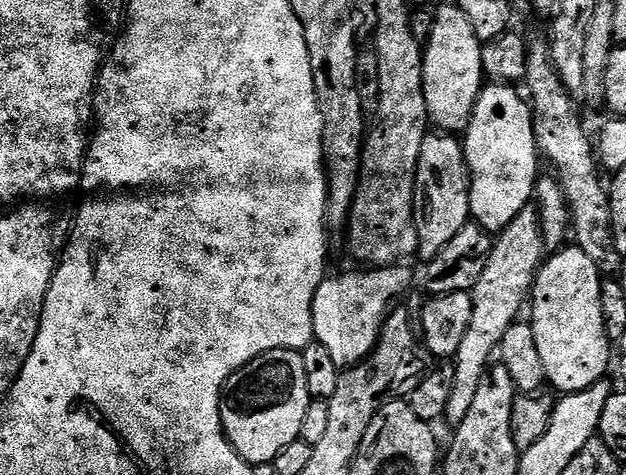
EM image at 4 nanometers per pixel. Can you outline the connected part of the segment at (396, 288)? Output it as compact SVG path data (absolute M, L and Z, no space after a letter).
M395 264L381 268L358 268L362 270L350 270L347 274L327 276L316 288L314 303L312 304L312 320L314 321L315 339L322 345L326 345L329 355L340 368L349 368L361 362L370 354L378 342L378 334L382 330L382 323L391 309L393 298L398 298L410 286L409 265Z

